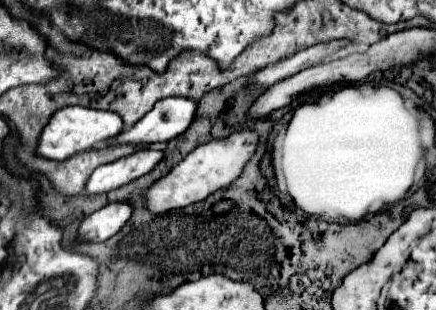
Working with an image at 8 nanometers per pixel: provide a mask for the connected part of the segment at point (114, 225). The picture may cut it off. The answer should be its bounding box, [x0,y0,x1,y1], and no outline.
[79,202,133,242]

